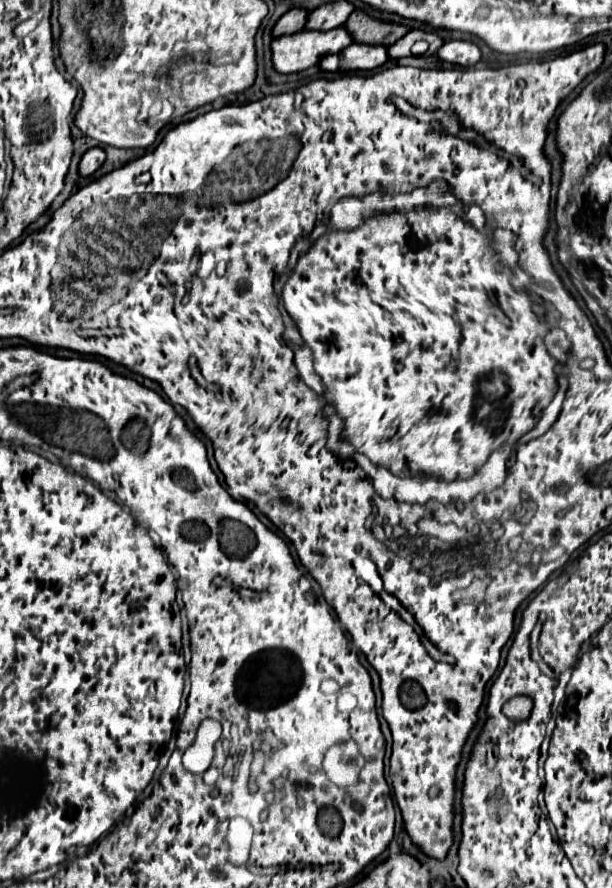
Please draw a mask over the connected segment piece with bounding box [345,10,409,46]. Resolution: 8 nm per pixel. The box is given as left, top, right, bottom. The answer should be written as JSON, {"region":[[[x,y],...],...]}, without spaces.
{"region":[[[353,10],[345,24],[347,28],[351,28],[351,32],[355,32],[355,42],[363,44],[391,46],[395,40],[409,32],[409,26],[397,22],[381,22],[369,16],[365,10]]]}

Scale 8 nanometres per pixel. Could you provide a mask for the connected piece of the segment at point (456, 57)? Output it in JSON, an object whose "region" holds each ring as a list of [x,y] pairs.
{"region":[[[451,40],[439,48],[439,58],[459,66],[475,66],[481,60],[481,50],[471,40]]]}

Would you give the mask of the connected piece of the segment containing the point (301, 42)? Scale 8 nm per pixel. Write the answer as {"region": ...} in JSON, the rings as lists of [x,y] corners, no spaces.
{"region":[[[345,26],[327,32],[303,30],[299,34],[275,38],[271,44],[273,66],[283,74],[301,72],[319,64],[325,56],[341,52],[349,44],[353,44],[353,34]]]}

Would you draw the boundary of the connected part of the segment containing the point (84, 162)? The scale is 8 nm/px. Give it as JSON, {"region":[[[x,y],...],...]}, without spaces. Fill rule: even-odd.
{"region":[[[89,148],[89,150],[83,154],[81,162],[79,162],[79,174],[81,174],[81,176],[91,176],[91,174],[103,164],[103,160],[105,160],[103,148]]]}

